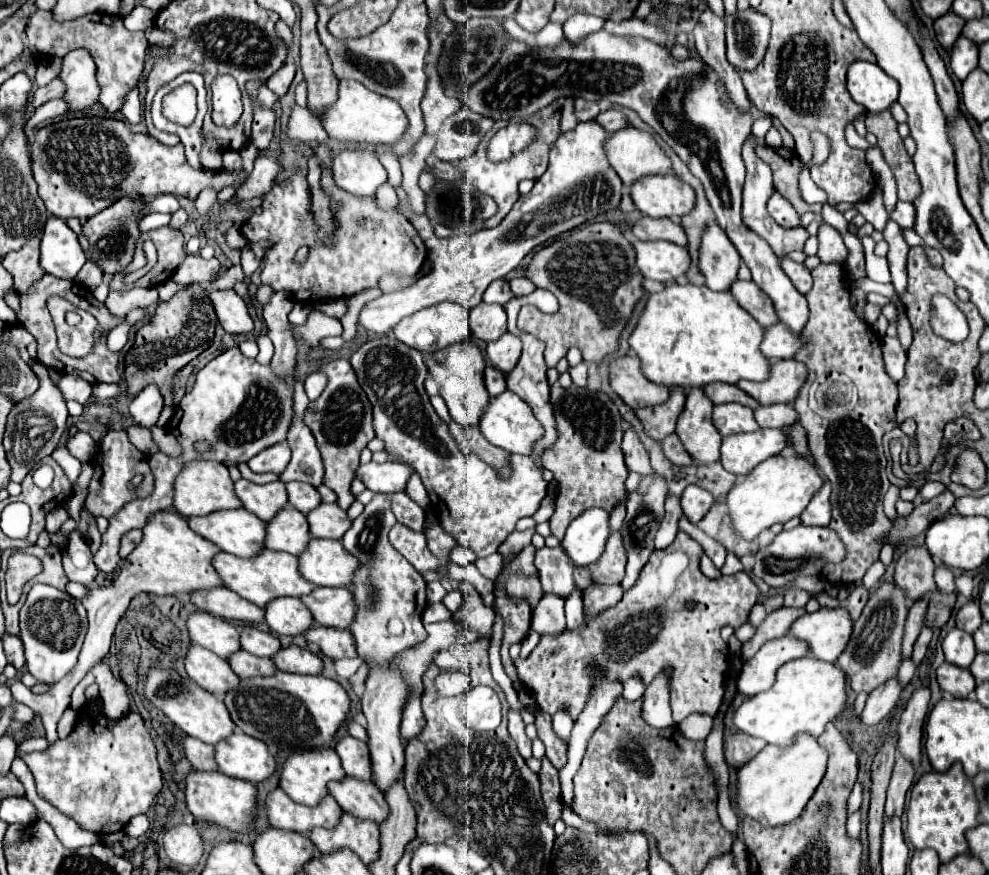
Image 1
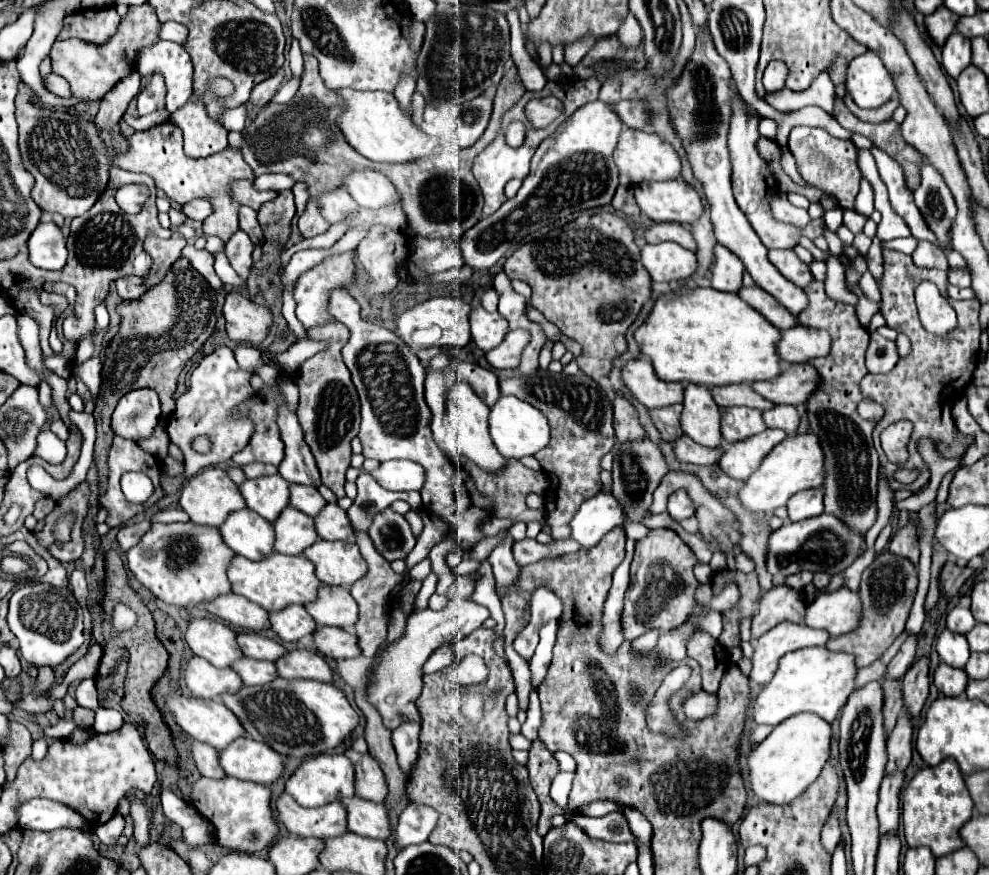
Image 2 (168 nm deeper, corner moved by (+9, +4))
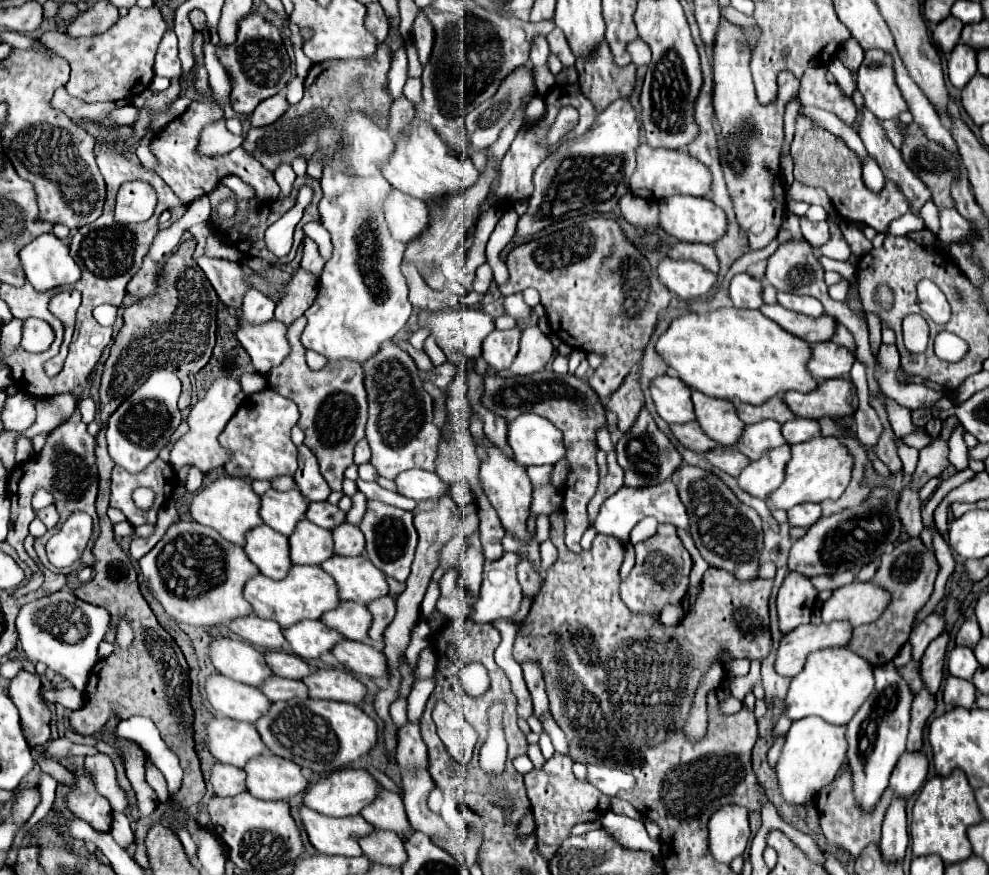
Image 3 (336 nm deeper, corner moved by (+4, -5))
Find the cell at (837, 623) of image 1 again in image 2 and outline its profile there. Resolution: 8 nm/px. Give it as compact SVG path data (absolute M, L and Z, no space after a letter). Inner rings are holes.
M849 587L819 593L805 615L805 625L827 629L831 637L853 631L861 621L861 597Z

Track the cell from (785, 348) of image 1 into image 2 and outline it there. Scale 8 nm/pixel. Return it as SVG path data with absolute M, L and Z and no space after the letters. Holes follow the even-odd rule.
M793 327L781 331L781 343L777 347L779 357L787 363L807 363L817 357L827 357L831 351L831 337L825 331L813 327Z

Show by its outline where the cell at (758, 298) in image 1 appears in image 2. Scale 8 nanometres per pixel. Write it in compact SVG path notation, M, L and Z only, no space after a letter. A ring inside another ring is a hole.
M757 285L755 287L743 287L739 291L739 297L743 301L747 301L753 309L757 309L765 319L769 319L781 331L799 325L795 315L791 315L775 297L771 297L767 291L763 291Z

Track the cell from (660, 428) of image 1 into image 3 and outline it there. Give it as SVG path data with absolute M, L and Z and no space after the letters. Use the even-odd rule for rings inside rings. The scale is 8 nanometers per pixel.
M696 420L686 422L686 424L670 424L672 434L676 436L676 440L692 450L692 452L708 452L712 450L716 444L702 432L702 428L696 424Z

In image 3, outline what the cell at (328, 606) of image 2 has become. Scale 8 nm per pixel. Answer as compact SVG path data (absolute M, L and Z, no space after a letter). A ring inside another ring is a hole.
M342 600L338 608L326 612L320 620L332 630L338 630L348 640L368 642L368 628L370 628L372 616L364 604Z

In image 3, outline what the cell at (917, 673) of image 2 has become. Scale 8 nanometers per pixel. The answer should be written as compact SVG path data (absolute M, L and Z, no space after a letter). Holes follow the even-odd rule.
M940 634L938 640L930 642L926 648L922 660L920 660L920 676L924 682L924 688L934 696L938 692L940 682L944 678L944 654L948 646L948 634Z

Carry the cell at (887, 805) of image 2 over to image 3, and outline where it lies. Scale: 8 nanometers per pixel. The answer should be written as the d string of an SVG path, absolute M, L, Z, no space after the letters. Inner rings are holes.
M904 752L890 776L888 788L892 790L894 798L908 800L926 780L926 772L928 772L928 760L922 752L914 754Z

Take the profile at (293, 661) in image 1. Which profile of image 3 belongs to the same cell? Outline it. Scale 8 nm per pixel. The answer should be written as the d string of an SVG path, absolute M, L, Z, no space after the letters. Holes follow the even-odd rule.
M316 668L314 674L308 674L306 678L302 678L302 682L308 688L308 696L320 700L360 704L366 694L364 684L360 684L350 672L336 668Z

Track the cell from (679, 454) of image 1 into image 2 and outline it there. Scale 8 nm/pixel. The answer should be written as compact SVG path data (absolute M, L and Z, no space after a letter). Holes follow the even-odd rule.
M683 435L677 439L675 445L675 453L681 461L685 463L697 463L697 465L713 465L713 463L719 463L721 455L723 455L723 447L715 447L715 449L709 449L705 445L697 445L691 441L691 437Z

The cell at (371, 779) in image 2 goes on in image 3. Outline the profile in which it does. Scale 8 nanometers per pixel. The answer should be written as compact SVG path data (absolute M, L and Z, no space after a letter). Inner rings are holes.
M380 788L376 800L360 812L372 826L382 830L394 830L396 834L406 834L410 830L410 822L404 812L402 796Z

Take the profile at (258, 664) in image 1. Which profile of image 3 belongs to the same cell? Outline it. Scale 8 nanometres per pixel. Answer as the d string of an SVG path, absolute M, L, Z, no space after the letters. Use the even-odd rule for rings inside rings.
M268 678L262 686L258 686L266 698L270 698L272 702L276 700L290 700L290 698L308 698L308 692L306 692L306 686L302 686L302 682L298 680L286 680L286 678Z

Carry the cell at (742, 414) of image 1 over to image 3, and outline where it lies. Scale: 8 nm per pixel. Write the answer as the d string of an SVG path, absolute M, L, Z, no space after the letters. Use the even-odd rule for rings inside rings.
M762 420L756 424L748 424L742 432L742 436L736 442L736 448L746 454L750 460L758 460L762 452L786 444L780 424L774 420Z

